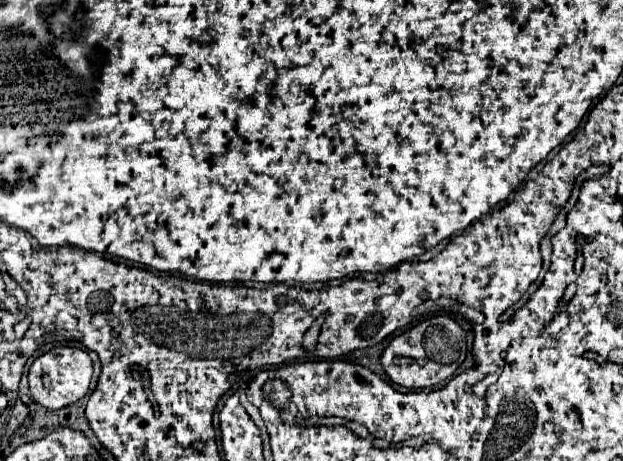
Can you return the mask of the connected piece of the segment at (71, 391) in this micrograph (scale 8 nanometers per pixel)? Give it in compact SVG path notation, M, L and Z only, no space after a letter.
M68 346L52 348L50 352L36 358L34 364L30 366L30 374L28 374L32 398L48 410L64 408L68 404L78 402L82 396L86 396L90 378L92 378L92 362L90 362L88 352L84 352L80 348L68 348Z

